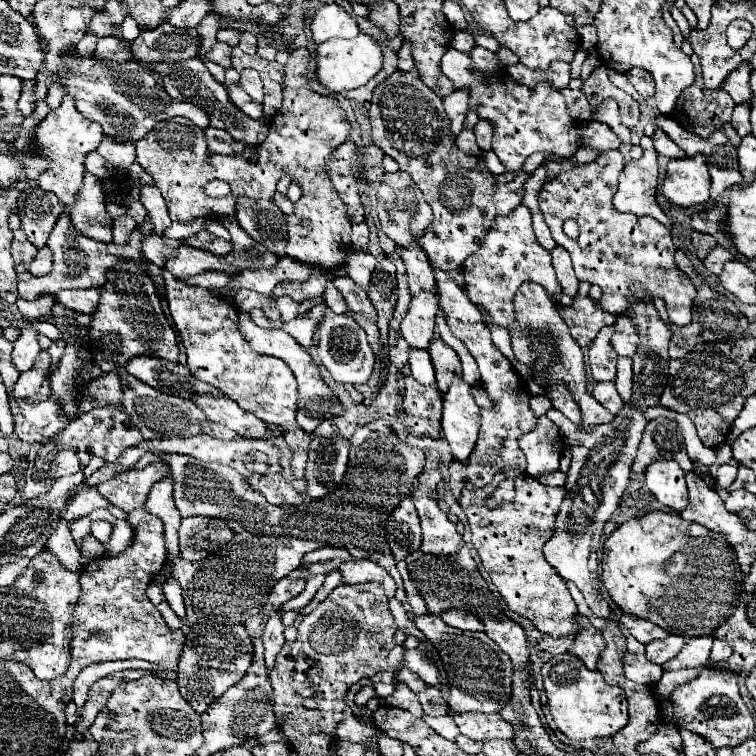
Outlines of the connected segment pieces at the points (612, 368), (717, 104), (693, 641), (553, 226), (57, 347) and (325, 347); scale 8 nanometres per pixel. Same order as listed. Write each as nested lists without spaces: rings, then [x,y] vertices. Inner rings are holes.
[[[604,326],[588,348],[588,362],[596,382],[606,382],[616,378],[618,354],[614,354],[614,348],[610,346],[612,334],[614,334],[614,326]]]
[[[692,54],[690,58],[692,58],[692,64],[694,64],[696,80],[694,80],[692,86],[688,86],[688,88],[680,94],[678,104],[676,104],[674,112],[672,112],[672,118],[678,120],[678,124],[680,124],[682,128],[686,128],[688,132],[694,132],[694,134],[698,134],[698,136],[702,136],[702,138],[710,138],[710,134],[714,134],[714,130],[722,130],[722,132],[730,138],[730,142],[732,142],[734,146],[738,146],[742,138],[740,138],[740,136],[736,134],[736,130],[730,126],[732,110],[734,110],[734,106],[736,106],[734,100],[732,100],[730,94],[726,94],[724,90],[708,90],[708,88],[704,88],[702,72],[700,72],[700,58],[698,58],[696,54]]]
[[[702,636],[702,638],[690,638],[686,642],[686,646],[682,648],[682,652],[672,658],[670,662],[666,662],[662,668],[664,670],[680,670],[680,668],[694,668],[694,666],[702,666],[708,662],[710,656],[710,648],[712,648],[712,636]]]
[[[608,150],[602,152],[594,162],[580,164],[570,172],[560,172],[552,182],[542,186],[538,196],[540,210],[556,244],[570,252],[576,278],[602,288],[602,308],[614,316],[624,314],[630,310],[630,306],[634,306],[634,302],[638,302],[638,296],[632,292],[632,288],[638,288],[650,298],[662,298],[666,302],[670,322],[684,326],[692,320],[690,308],[696,288],[692,280],[676,268],[676,248],[666,226],[662,226],[656,218],[614,210],[612,198],[614,190],[618,188],[622,166],[624,154],[620,150]],[[568,218],[574,218],[580,224],[578,240],[566,238],[562,230],[562,224]]]
[[[58,338],[58,340],[54,340],[54,342],[52,342],[52,346],[48,348],[48,352],[52,354],[52,368],[50,368],[50,374],[58,368],[60,358],[62,358],[62,354],[64,354],[64,348],[66,348],[66,346],[64,346],[64,342],[62,342],[60,338]]]
[[[328,314],[316,332],[316,344],[318,344],[322,364],[330,370],[336,382],[340,384],[366,384],[368,382],[376,358],[366,340],[366,332],[358,326],[358,322],[354,322],[352,316]]]

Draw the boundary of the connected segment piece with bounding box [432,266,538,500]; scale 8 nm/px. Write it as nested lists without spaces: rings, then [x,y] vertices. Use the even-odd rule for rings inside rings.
[[[436,266],[432,268],[438,284],[438,294],[440,294],[440,306],[446,314],[446,324],[450,326],[452,334],[466,344],[474,360],[478,362],[480,374],[482,374],[482,386],[488,390],[494,406],[482,410],[482,426],[480,426],[480,436],[474,446],[474,454],[470,454],[470,462],[458,462],[452,460],[448,466],[450,472],[450,490],[456,500],[460,500],[460,492],[464,488],[482,488],[486,486],[496,472],[504,472],[508,478],[518,478],[520,474],[526,472],[526,456],[522,450],[518,450],[518,438],[524,432],[534,430],[538,418],[532,414],[528,408],[528,394],[525,386],[520,386],[520,378],[514,372],[512,362],[494,346],[490,338],[490,330],[486,328],[478,308],[470,302],[468,292],[464,286],[460,286],[456,280],[452,280],[450,272],[438,270]]]

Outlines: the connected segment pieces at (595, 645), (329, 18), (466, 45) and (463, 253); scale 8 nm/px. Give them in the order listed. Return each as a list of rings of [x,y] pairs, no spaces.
[[[578,615],[576,622],[580,624],[580,632],[576,634],[570,652],[582,658],[590,670],[596,670],[596,662],[602,656],[602,650],[606,650],[606,640],[602,638],[602,634],[598,634],[598,630],[594,630],[590,620]]]
[[[336,2],[320,6],[312,18],[310,28],[312,28],[312,38],[316,44],[322,44],[334,36],[354,38],[360,32],[354,16],[348,14]]]
[[[456,32],[452,38],[452,48],[456,48],[456,50],[472,50],[474,46],[476,46],[476,42],[474,42],[472,34],[468,34],[468,32]]]
[[[414,68],[410,72],[396,70],[392,76],[382,80],[374,88],[372,106],[370,106],[370,124],[372,124],[374,144],[382,148],[384,154],[392,156],[398,162],[400,170],[410,172],[416,186],[426,194],[426,202],[434,210],[434,220],[430,226],[438,226],[438,248],[446,248],[446,254],[450,254],[450,270],[460,268],[464,258],[480,248],[486,236],[486,228],[494,224],[496,216],[512,212],[522,202],[524,182],[530,178],[530,174],[524,170],[518,170],[514,174],[510,172],[492,174],[482,156],[472,156],[462,152],[450,134],[450,120],[446,118],[442,98],[436,96],[432,88],[428,88],[420,80],[418,70]]]

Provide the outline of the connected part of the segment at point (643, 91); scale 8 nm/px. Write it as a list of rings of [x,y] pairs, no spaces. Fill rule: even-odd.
[[[634,68],[634,70],[630,70],[626,76],[628,76],[630,84],[634,86],[640,96],[644,96],[644,98],[654,96],[654,78],[652,78],[650,72],[640,70],[640,68]]]

